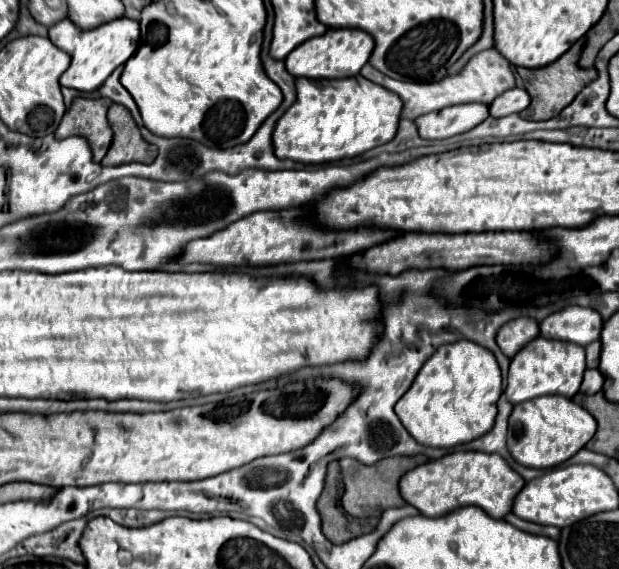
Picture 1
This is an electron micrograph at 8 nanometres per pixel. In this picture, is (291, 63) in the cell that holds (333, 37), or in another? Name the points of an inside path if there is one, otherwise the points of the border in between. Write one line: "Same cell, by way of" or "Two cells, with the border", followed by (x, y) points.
Same cell, by way of (291, 61)

